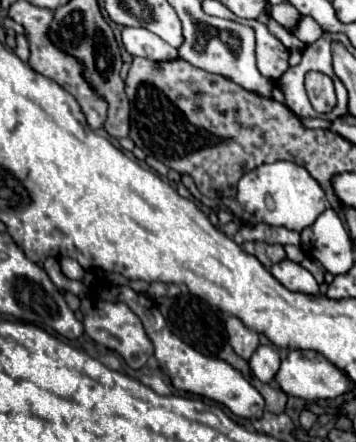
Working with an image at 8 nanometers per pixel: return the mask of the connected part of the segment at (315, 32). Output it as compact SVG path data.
M304 16L302 18L302 22L296 26L296 36L304 42L304 44L312 44L312 42L316 42L320 36L322 36L322 28L314 22L314 18L310 18L310 16Z

